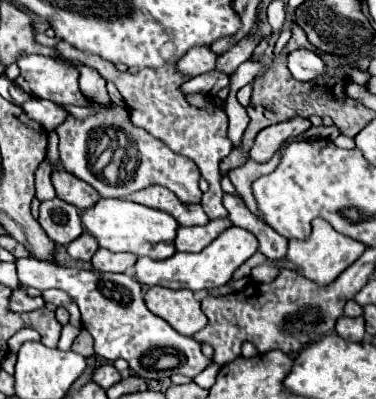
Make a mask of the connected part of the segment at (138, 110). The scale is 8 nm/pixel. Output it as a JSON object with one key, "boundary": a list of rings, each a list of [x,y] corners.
{"boundary":[[[58,42],[56,44],[56,52],[70,62],[80,62],[84,66],[96,68],[100,72],[100,76],[104,76],[106,80],[114,82],[118,92],[122,94],[128,110],[130,110],[130,118],[138,128],[144,128],[146,132],[150,132],[152,136],[156,136],[158,140],[162,140],[164,144],[168,144],[168,148],[172,148],[174,152],[192,158],[200,172],[202,178],[208,180],[210,190],[202,196],[202,210],[208,214],[210,220],[216,218],[226,218],[228,212],[222,206],[222,190],[220,190],[220,170],[218,164],[224,156],[230,154],[232,150],[232,142],[226,134],[228,128],[228,118],[222,110],[214,110],[214,108],[192,108],[188,106],[188,102],[184,100],[184,94],[180,92],[180,84],[186,80],[182,78],[174,66],[164,66],[164,68],[142,68],[138,74],[130,74],[130,72],[118,72],[116,66],[108,60],[102,60],[100,56],[88,56],[86,52],[76,52],[76,48],[72,48],[68,42]]]}

